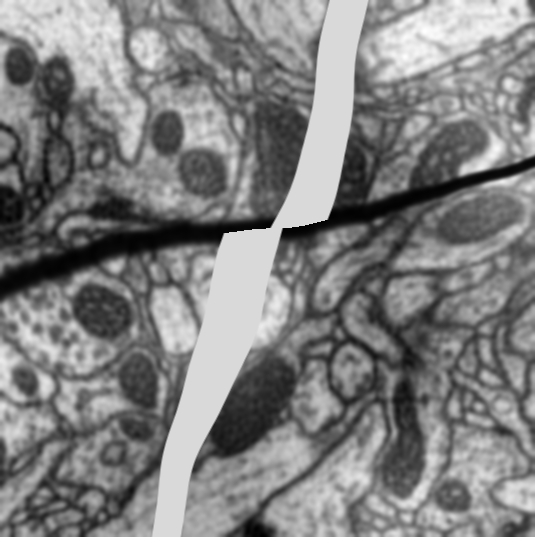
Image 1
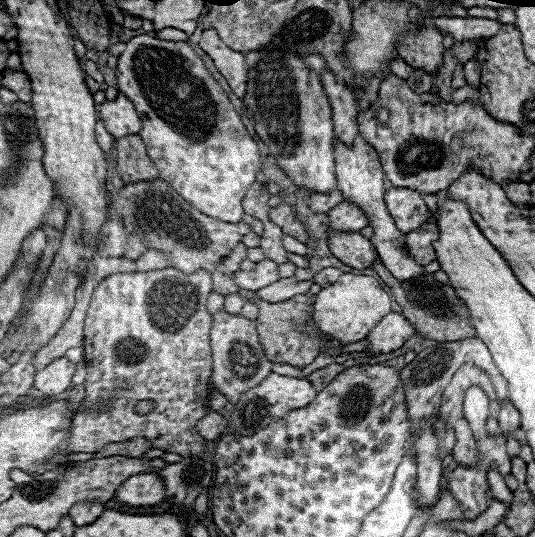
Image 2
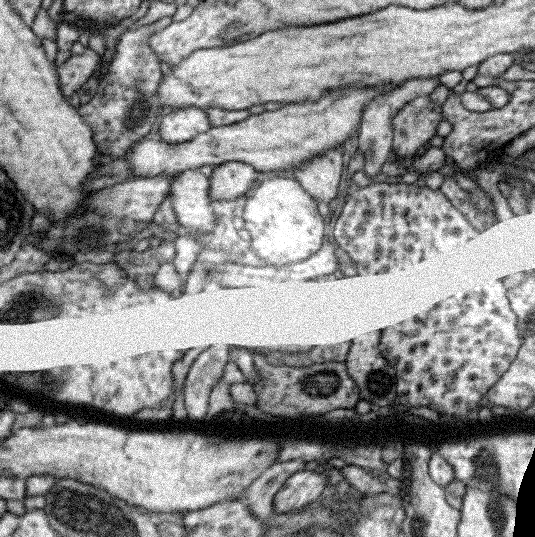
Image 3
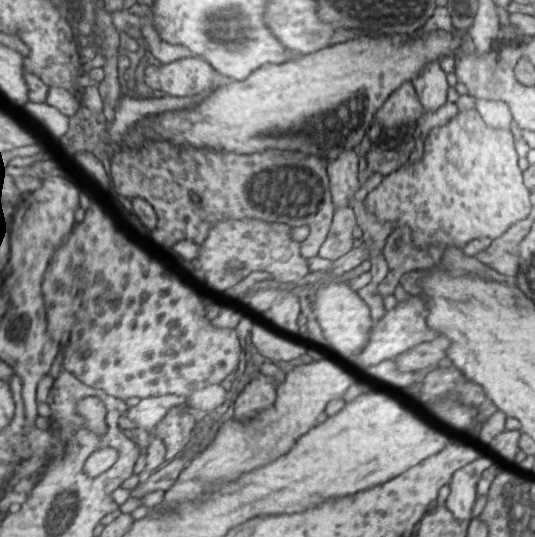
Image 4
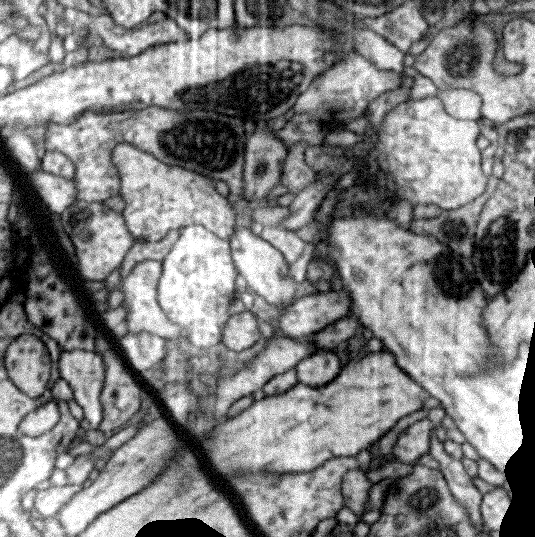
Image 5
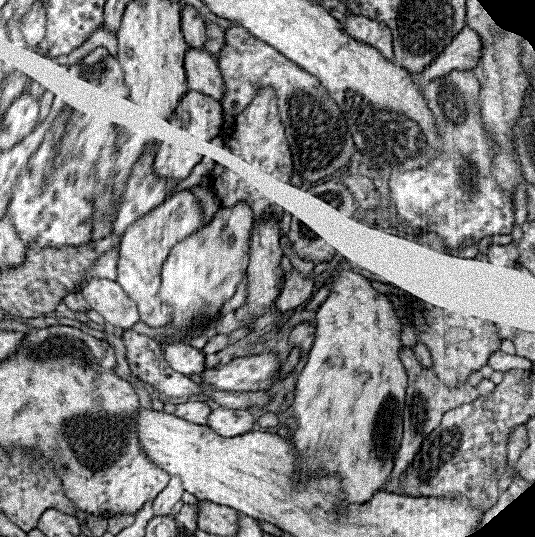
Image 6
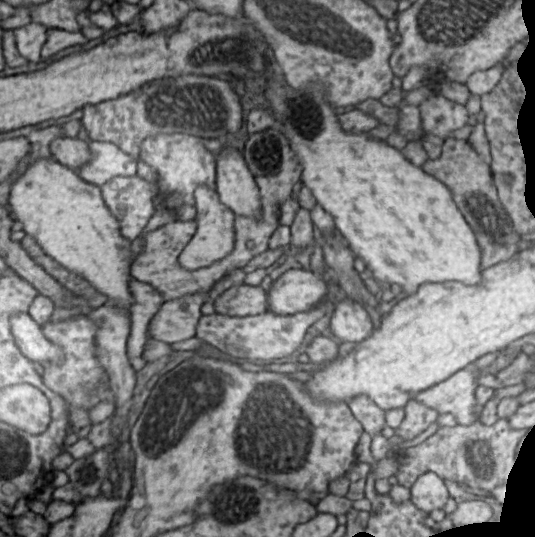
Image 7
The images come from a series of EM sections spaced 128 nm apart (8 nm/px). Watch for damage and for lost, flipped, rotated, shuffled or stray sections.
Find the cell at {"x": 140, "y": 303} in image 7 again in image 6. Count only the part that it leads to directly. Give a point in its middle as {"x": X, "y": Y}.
{"x": 140, "y": 195}

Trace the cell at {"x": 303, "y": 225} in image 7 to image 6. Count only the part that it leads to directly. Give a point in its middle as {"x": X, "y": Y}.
{"x": 297, "y": 289}

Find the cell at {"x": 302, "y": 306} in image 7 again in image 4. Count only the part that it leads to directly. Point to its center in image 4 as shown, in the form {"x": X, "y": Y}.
{"x": 401, "y": 328}

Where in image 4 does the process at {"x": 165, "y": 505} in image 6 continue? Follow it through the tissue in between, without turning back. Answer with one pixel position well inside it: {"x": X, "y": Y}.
{"x": 462, "y": 498}

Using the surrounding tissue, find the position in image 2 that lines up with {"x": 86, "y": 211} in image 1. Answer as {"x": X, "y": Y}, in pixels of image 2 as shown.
{"x": 196, "y": 415}

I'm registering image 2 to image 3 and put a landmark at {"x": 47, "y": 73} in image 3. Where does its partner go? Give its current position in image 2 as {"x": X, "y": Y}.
{"x": 431, "y": 37}

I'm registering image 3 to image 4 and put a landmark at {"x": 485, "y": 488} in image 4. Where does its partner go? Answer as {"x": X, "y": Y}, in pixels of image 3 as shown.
{"x": 140, "y": 5}

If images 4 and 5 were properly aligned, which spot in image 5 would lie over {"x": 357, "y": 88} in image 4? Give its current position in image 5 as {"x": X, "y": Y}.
{"x": 301, "y": 62}

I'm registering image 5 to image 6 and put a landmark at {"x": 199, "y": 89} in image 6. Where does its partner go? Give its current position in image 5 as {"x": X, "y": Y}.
{"x": 73, "y": 202}

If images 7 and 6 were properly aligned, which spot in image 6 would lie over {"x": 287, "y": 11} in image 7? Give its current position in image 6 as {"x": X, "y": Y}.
{"x": 450, "y": 130}

